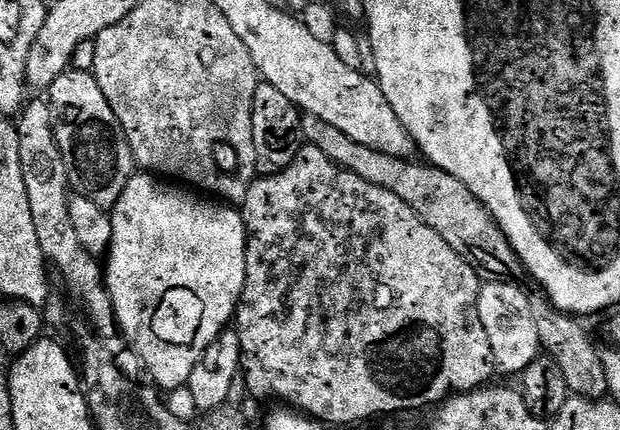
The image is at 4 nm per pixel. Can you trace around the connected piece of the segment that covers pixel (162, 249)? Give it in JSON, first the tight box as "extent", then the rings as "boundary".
{"extent":[103,174,249,390],"boundary":[[[134,174],[130,177],[126,189],[123,190],[123,194],[120,195],[111,211],[112,244],[109,247],[109,255],[103,264],[105,285],[111,294],[117,325],[121,327],[125,339],[129,342],[129,347],[145,363],[148,379],[161,390],[184,388],[188,385],[191,370],[195,370],[195,366],[199,366],[199,362],[205,357],[208,348],[220,338],[222,332],[230,327],[245,289],[245,247],[249,238],[245,235],[244,215],[236,207],[222,206],[220,203],[210,202],[208,199],[205,199],[206,201],[196,200],[195,197],[188,196],[188,194],[193,194],[188,191],[180,192],[180,190],[185,191],[172,183],[162,182],[153,174]]]}

